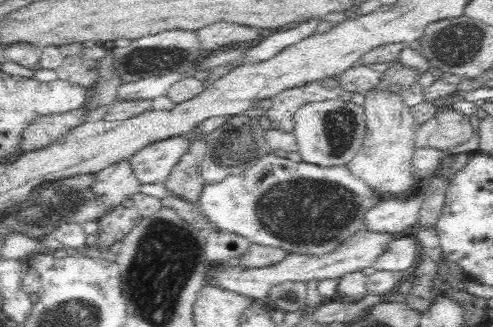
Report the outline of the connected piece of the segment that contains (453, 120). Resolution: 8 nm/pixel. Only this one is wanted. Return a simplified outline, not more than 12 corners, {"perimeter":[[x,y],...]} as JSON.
{"perimeter":[[441,110],[416,129],[415,146],[450,150],[475,120]]}

